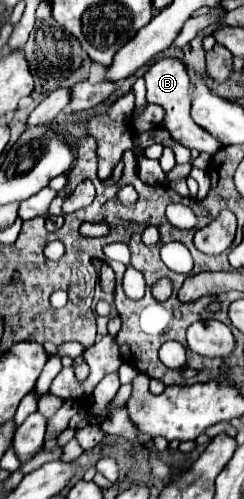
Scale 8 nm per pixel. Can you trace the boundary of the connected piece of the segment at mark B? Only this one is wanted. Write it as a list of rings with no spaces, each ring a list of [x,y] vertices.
[[[160,58],[154,66],[148,68],[148,72],[144,74],[144,80],[146,80],[146,100],[150,104],[158,104],[164,108],[162,128],[166,128],[170,132],[170,136],[176,142],[180,142],[182,146],[186,146],[188,150],[216,154],[216,150],[222,144],[214,136],[210,136],[206,130],[202,130],[198,124],[194,124],[194,120],[190,116],[190,98],[188,98],[190,78],[188,78],[186,66],[176,58]]]

